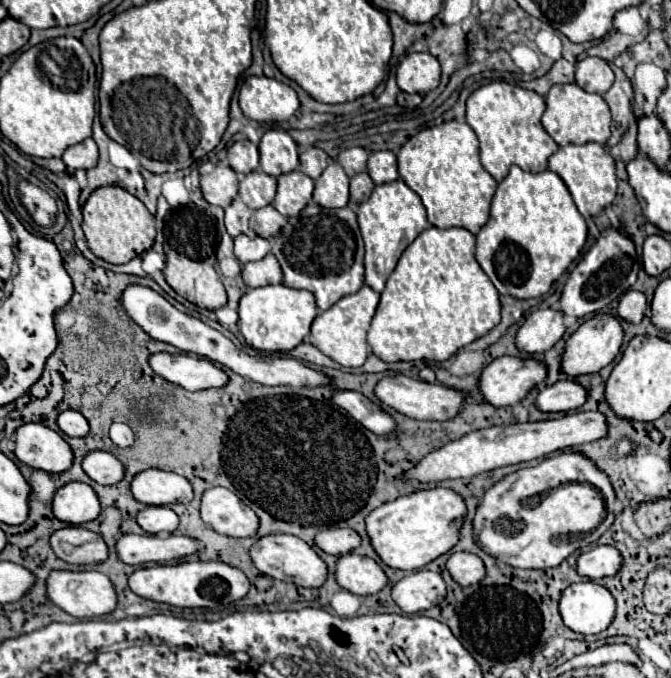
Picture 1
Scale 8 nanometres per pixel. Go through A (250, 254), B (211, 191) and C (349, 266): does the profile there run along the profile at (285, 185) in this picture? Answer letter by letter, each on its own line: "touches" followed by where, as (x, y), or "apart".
A: apart
B: apart
C: touches (305, 205)

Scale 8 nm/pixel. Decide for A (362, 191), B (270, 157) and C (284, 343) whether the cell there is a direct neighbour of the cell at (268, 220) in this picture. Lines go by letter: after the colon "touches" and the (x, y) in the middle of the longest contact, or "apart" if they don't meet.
A: apart
B: apart
C: apart

